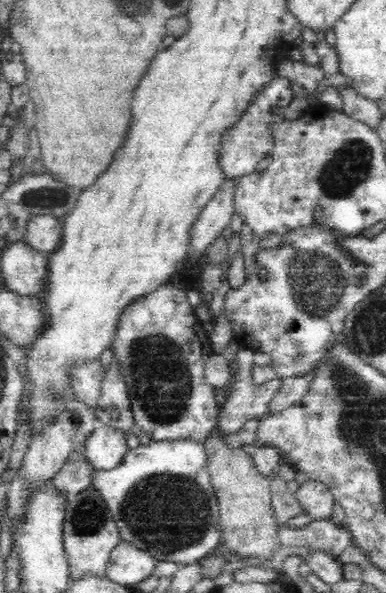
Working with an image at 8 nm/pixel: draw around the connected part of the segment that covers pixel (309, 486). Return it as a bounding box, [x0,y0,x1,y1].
[294,482,334,520]

